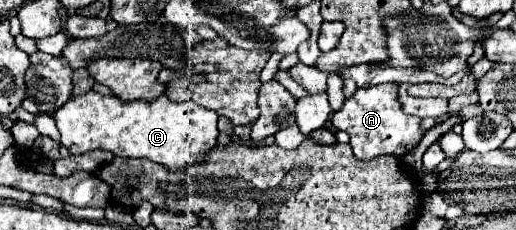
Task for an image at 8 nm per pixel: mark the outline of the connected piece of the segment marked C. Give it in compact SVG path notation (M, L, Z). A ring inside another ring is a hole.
M94 90L74 96L54 114L56 126L62 134L62 144L72 154L88 150L108 150L124 158L148 158L172 172L182 172L200 164L204 156L218 144L218 114L206 110L192 100L172 102L164 94L152 102L122 102L116 96L102 96Z

